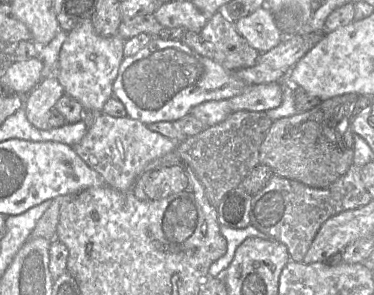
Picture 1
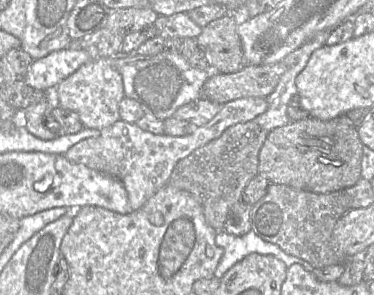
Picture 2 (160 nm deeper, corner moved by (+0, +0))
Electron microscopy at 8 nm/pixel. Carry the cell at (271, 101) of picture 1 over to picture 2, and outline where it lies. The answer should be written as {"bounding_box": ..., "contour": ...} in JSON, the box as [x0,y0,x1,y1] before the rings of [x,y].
{"bounding_box":[64,97,268,211],"contour":[[[245,97],[221,105],[220,111],[205,125],[195,128],[186,136],[152,134],[142,130],[136,123],[118,120],[100,130],[98,137],[81,140],[67,150],[64,156],[73,163],[110,175],[119,180],[127,191],[133,211],[141,208],[156,192],[164,187],[175,165],[194,150],[220,137],[229,127],[254,120],[268,108],[266,98]]]}

